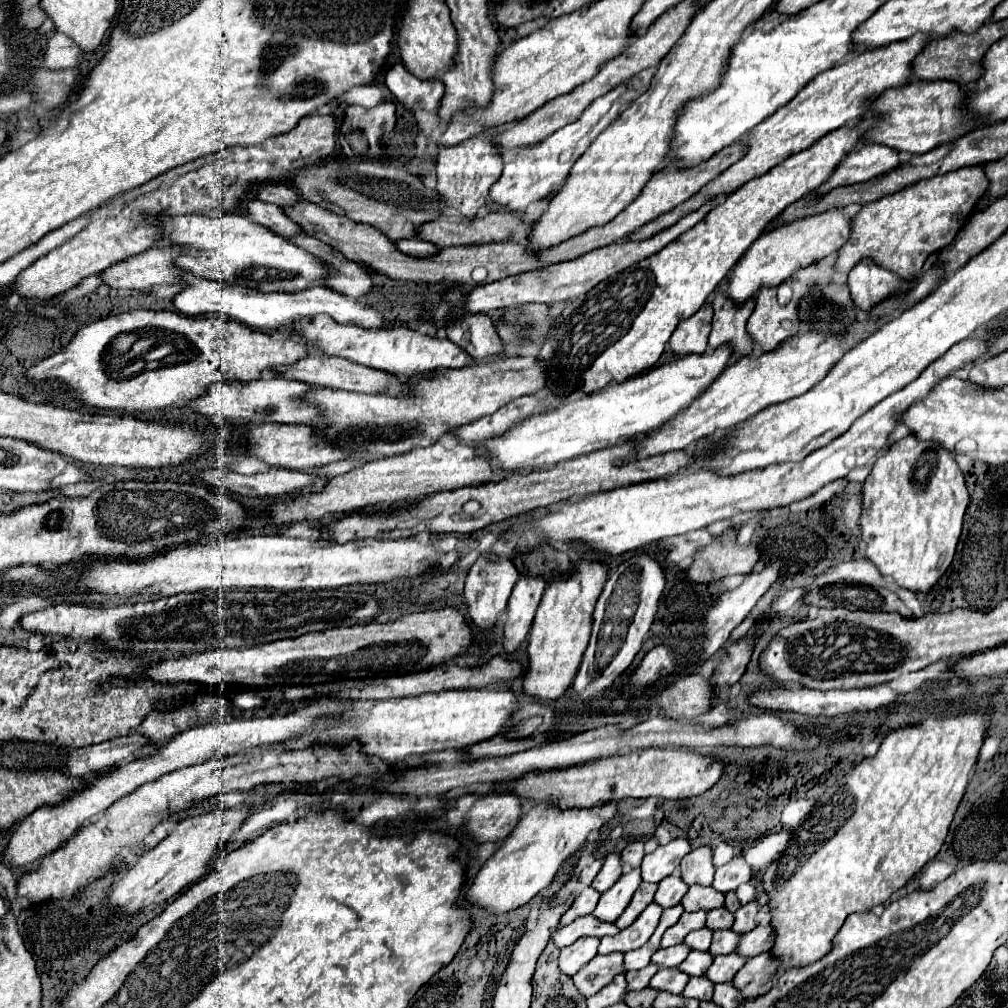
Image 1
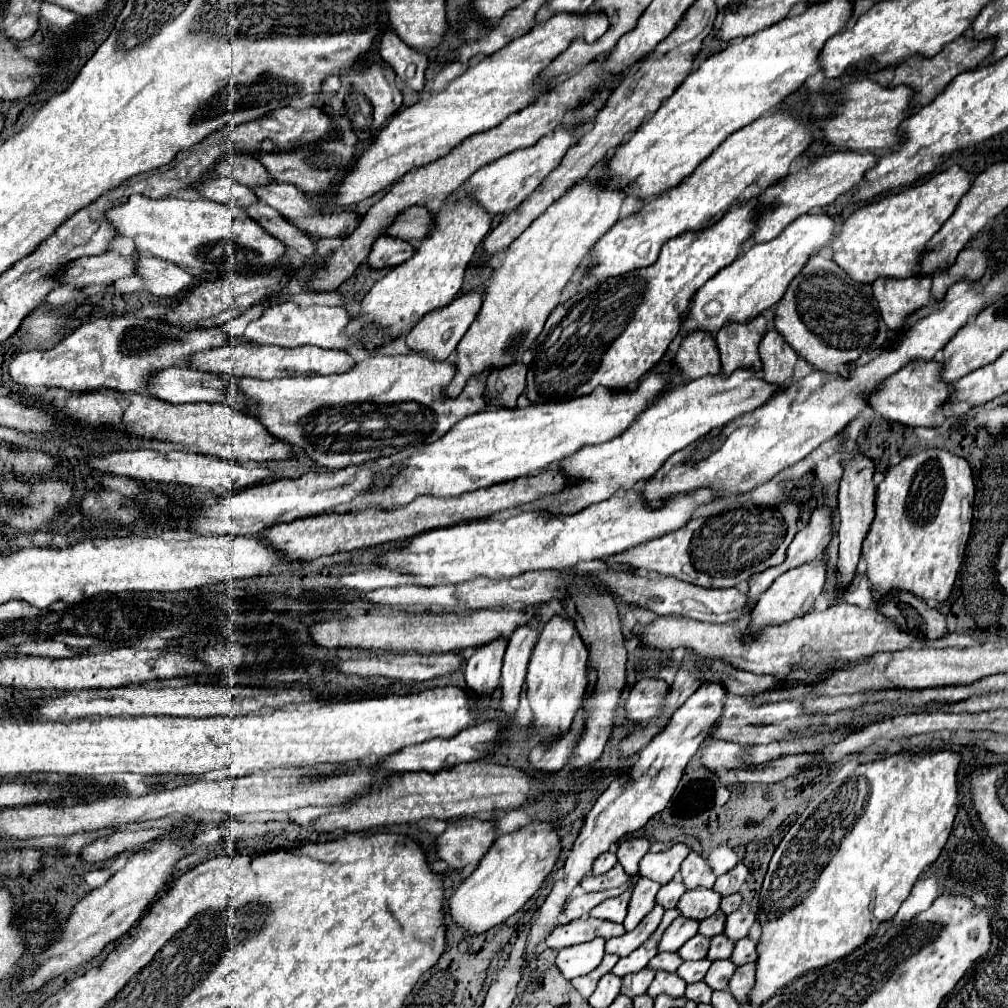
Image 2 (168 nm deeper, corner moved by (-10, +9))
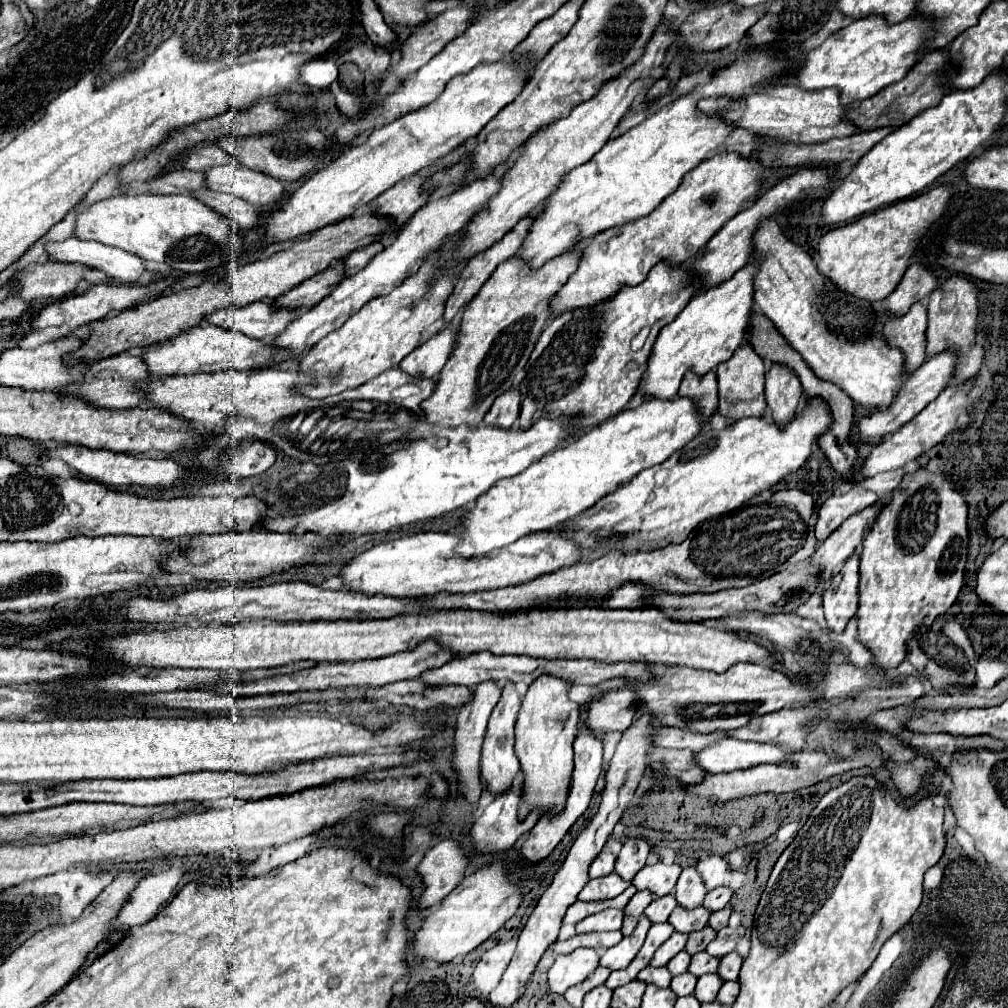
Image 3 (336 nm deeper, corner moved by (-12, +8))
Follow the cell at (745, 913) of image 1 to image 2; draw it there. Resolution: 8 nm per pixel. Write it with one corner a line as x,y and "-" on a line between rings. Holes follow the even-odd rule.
737,909
731,915
727,915
727,923
725,923
725,935
733,941
739,941
743,937
747,937
749,927
757,921
757,913
749,911
749,909

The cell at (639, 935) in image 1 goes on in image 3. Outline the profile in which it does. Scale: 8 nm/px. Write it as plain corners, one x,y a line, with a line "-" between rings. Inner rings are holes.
641,918
635,932
627,938
623,938
617,946
613,946
611,950
605,950
601,956
601,966
609,968
609,970
621,970
627,968
631,964
631,960
637,956
637,952
641,950
647,930
651,928
651,922
647,922
647,918

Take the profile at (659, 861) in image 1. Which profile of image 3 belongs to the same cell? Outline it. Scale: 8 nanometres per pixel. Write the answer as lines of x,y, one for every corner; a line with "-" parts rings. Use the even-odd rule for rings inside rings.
657,862
653,866
643,866
633,878
633,886
637,890
649,890
653,896
661,898
673,892
679,874
681,874
679,864

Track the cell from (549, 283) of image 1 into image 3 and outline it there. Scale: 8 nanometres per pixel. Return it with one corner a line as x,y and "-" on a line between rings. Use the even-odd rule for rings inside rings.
449,324
441,332
437,332
433,338
429,338
425,344
415,348
411,354
407,354
401,362
399,368
413,376
413,378
435,378
439,370
445,366
453,342
455,342
455,330
457,326

